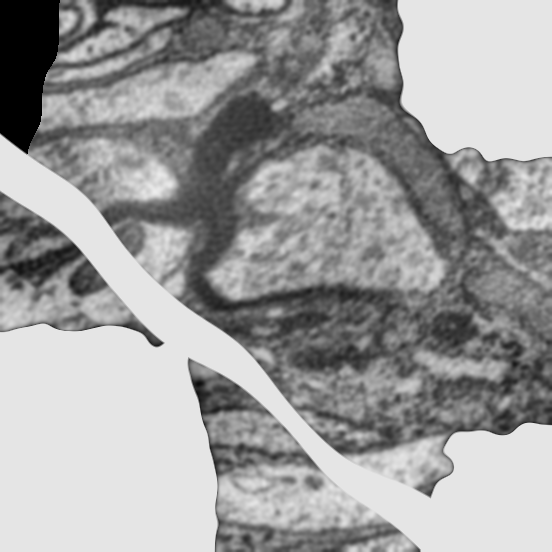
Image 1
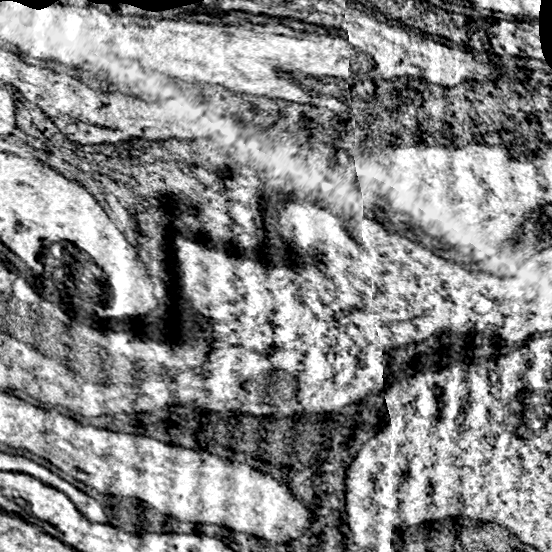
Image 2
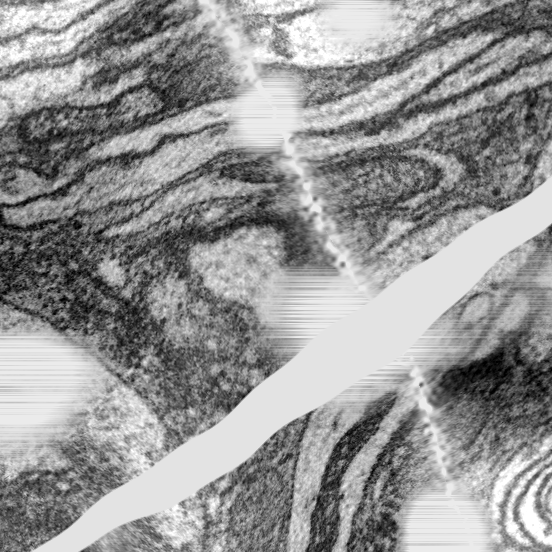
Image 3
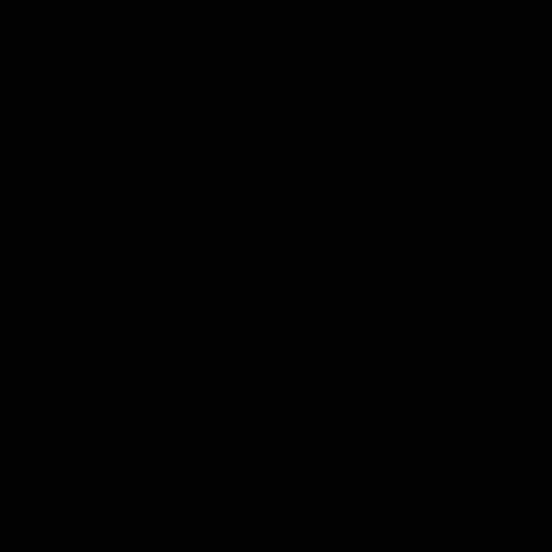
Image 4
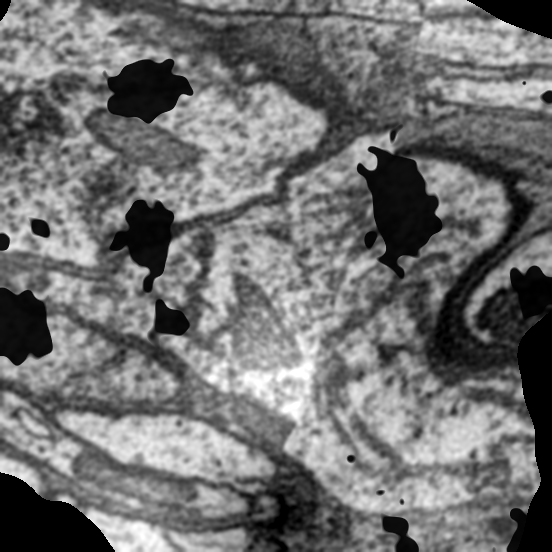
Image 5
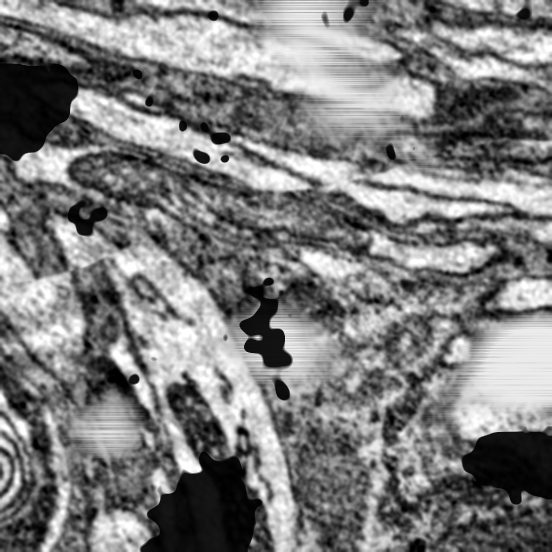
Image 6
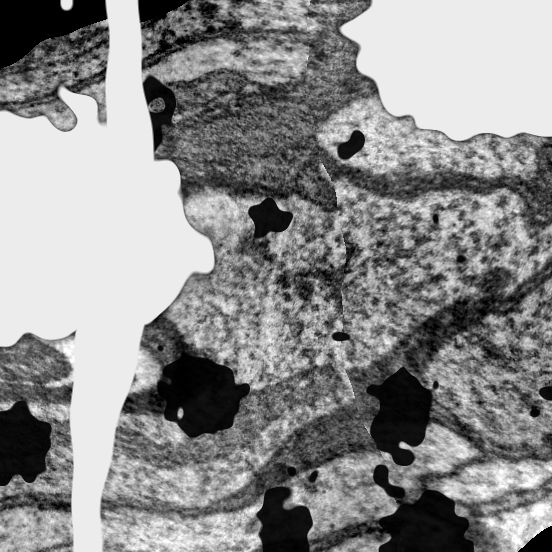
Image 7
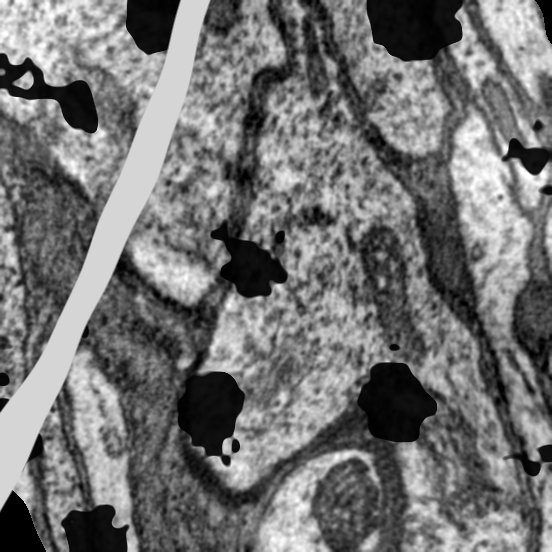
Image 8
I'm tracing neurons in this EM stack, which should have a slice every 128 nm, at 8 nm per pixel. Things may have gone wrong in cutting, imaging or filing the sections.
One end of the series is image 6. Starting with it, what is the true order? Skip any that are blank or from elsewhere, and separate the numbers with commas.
6, 3, 1, 2, 7, 8, 5

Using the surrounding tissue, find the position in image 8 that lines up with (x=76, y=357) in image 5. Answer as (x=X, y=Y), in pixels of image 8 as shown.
(x=377, y=58)

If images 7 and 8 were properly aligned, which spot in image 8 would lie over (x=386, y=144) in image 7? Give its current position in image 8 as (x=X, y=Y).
(x=185, y=207)

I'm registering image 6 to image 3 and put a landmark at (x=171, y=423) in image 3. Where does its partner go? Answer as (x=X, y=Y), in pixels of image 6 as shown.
(x=390, y=437)

